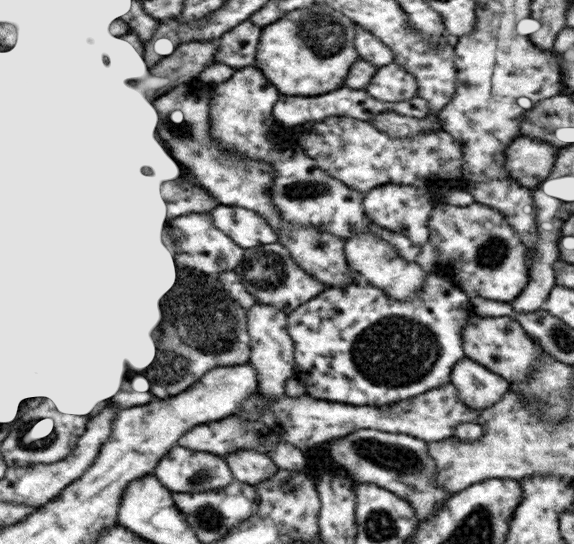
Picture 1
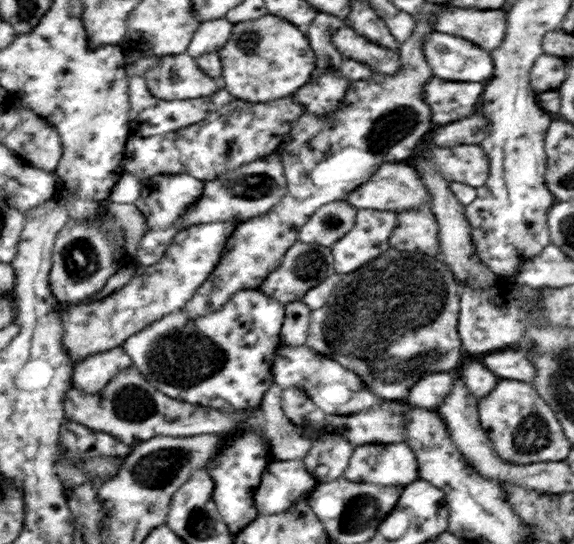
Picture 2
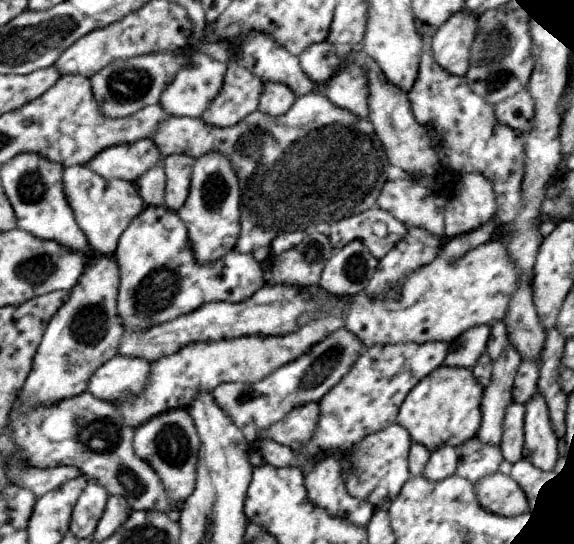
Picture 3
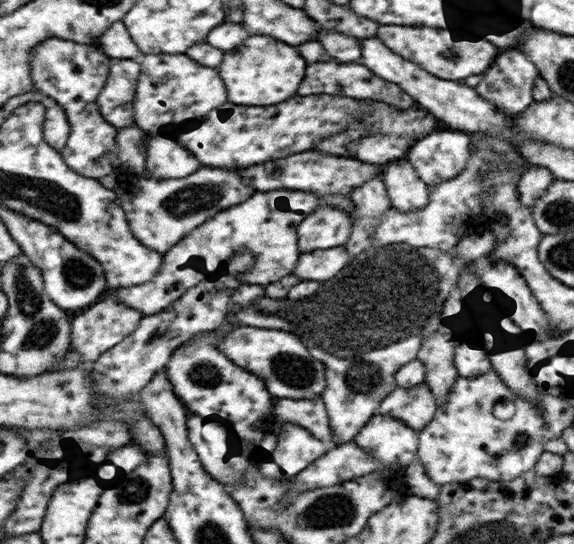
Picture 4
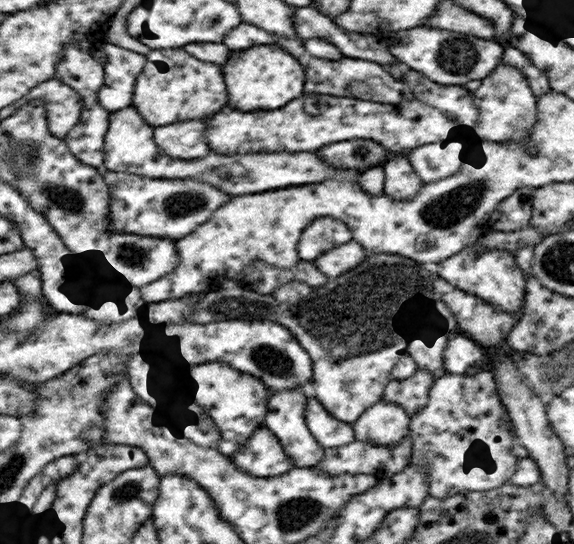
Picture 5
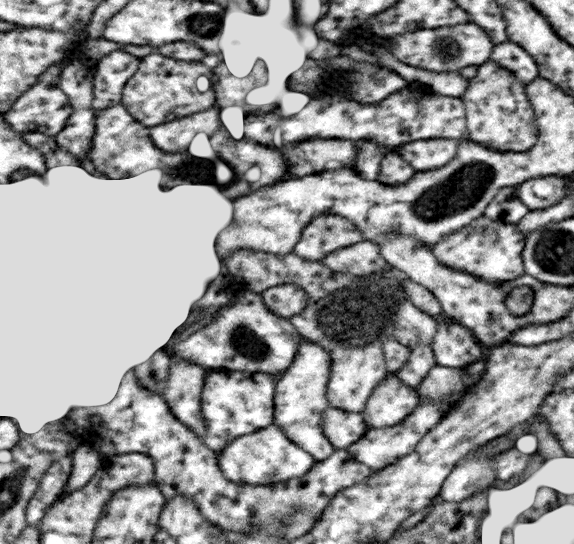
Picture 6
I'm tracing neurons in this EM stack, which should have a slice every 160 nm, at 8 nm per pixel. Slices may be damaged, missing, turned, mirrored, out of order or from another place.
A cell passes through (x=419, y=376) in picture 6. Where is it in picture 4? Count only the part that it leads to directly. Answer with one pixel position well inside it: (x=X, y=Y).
(x=416, y=407)

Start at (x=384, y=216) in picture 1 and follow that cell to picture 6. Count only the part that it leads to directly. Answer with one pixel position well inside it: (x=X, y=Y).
(x=183, y=134)

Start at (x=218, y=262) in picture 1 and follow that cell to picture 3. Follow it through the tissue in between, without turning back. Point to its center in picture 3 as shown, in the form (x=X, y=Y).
(x=380, y=232)

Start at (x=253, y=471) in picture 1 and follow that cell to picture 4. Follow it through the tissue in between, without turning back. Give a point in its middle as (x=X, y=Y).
(x=365, y=324)

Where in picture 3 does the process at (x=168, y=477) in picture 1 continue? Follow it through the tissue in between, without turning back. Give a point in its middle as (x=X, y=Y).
(x=194, y=86)

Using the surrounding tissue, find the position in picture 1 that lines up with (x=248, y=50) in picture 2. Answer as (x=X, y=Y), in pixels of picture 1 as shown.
(x=325, y=50)

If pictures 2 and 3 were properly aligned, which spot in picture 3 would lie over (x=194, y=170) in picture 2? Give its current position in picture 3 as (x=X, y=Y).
(x=317, y=406)

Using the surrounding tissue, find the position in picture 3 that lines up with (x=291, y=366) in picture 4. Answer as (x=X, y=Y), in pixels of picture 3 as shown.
(x=213, y=214)

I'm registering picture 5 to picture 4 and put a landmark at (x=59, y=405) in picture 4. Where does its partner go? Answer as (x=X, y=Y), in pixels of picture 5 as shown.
(x=55, y=397)

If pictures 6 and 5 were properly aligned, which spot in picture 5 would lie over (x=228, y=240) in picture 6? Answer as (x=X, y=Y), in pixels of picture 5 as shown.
(x=229, y=238)

